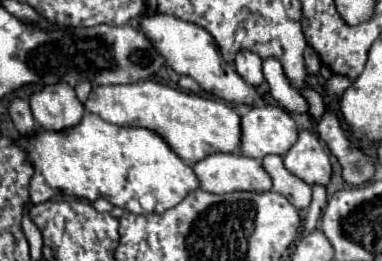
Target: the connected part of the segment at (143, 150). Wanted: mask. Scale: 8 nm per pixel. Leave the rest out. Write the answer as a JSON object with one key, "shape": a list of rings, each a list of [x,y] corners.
{"shape":[[[86,112],[82,122],[70,130],[40,130],[32,138],[20,138],[18,144],[26,148],[34,166],[34,176],[30,180],[32,204],[56,196],[78,196],[90,202],[104,198],[112,206],[144,214],[138,200],[144,194],[152,194],[156,196],[154,212],[160,214],[174,208],[200,186],[192,166],[174,154],[160,134],[138,126],[114,126],[90,112]]]}

